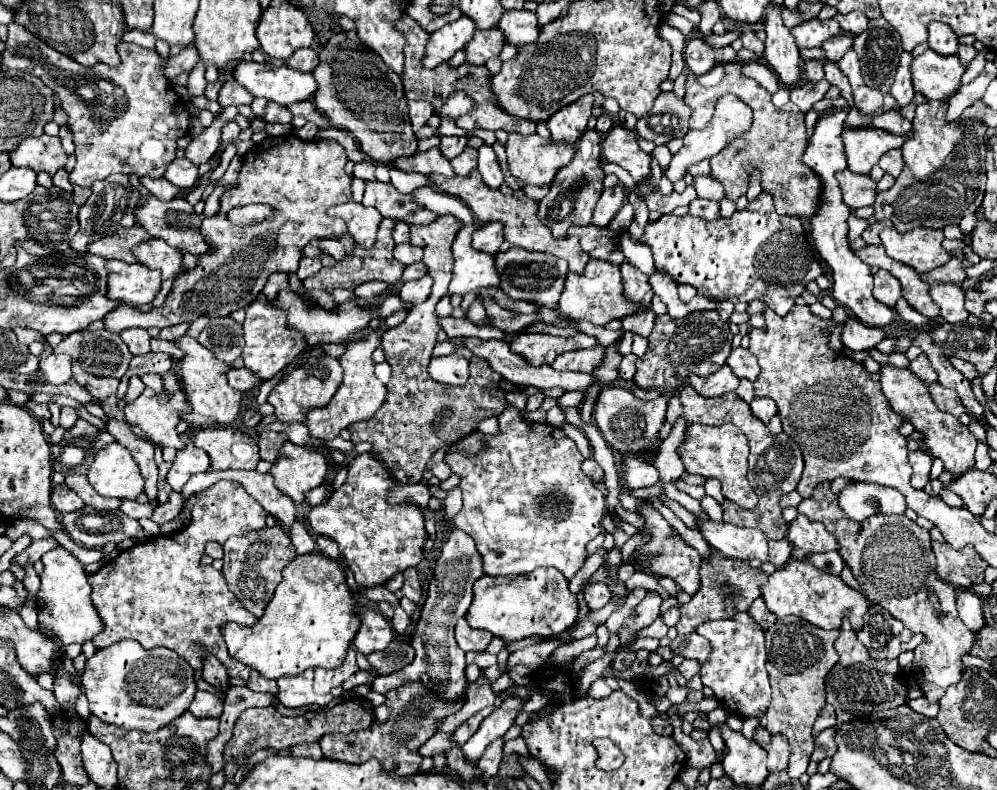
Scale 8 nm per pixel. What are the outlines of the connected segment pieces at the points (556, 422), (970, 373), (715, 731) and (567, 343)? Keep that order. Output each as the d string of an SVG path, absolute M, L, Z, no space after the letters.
M560 406L550 408L550 410L546 412L546 422L552 424L552 426L562 426L562 424L566 422L566 414L564 414L564 410L562 410Z
M952 356L950 360L952 360L952 364L954 364L954 366L956 366L956 368L958 368L958 370L960 370L960 372L962 372L962 374L968 378L968 380L974 380L974 378L978 376L978 370L976 370L976 366L972 366L970 362L966 362L966 360L960 360L960 358L954 358L954 356Z
M714 727L709 733L708 733L708 738L709 741L712 745L712 747L714 748L714 750L716 750L718 758L717 761L721 761L722 758L722 752L724 750L724 743L721 737L721 733L719 731L719 729L717 727Z
M522 334L510 342L510 350L522 354L532 364L550 364L558 354L584 348L584 336L550 336L550 334Z

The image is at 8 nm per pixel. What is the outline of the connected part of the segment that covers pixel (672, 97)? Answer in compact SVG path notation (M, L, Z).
M660 92L650 112L638 118L636 132L640 138L660 146L672 138L686 136L686 132L690 130L688 118L688 106L682 100L678 100L674 92Z

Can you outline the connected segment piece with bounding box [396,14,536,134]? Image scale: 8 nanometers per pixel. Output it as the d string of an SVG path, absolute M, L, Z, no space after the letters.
M404 14L396 28L402 30L404 36L406 36L406 46L404 46L406 62L404 62L404 72L402 72L402 84L404 84L404 92L406 92L408 100L428 100L434 106L434 110L438 110L438 108L442 108L446 104L446 100L450 98L452 92L464 90L474 100L472 100L470 114L464 114L464 116L456 118L456 124L460 128L464 128L464 130L474 130L474 128L498 130L498 128L502 128L506 132L520 132L520 134L536 132L536 124L534 122L530 122L528 118L516 118L516 116L508 114L498 104L498 98L496 98L496 94L490 88L492 74L490 74L490 70L486 66L476 66L476 64L464 62L458 68L454 68L448 62L442 62L440 66L428 70L428 68L422 66L422 60L424 60L424 54L426 54L426 42L428 42L428 34L422 30L422 26L416 20L412 20L408 14Z

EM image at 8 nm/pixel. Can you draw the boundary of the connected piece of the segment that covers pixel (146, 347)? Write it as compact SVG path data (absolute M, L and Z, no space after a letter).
M128 328L120 332L120 338L126 342L126 346L134 356L150 352L150 334L144 328Z

